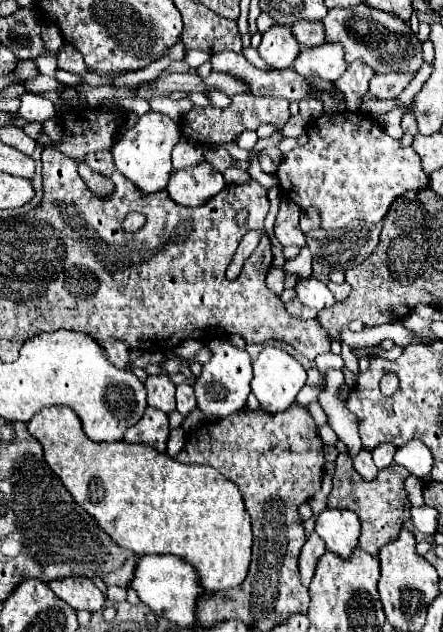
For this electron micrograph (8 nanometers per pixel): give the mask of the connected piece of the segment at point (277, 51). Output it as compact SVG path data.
M273 24L259 44L261 58L273 68L289 68L297 54L301 52L301 44L295 40L291 26Z

